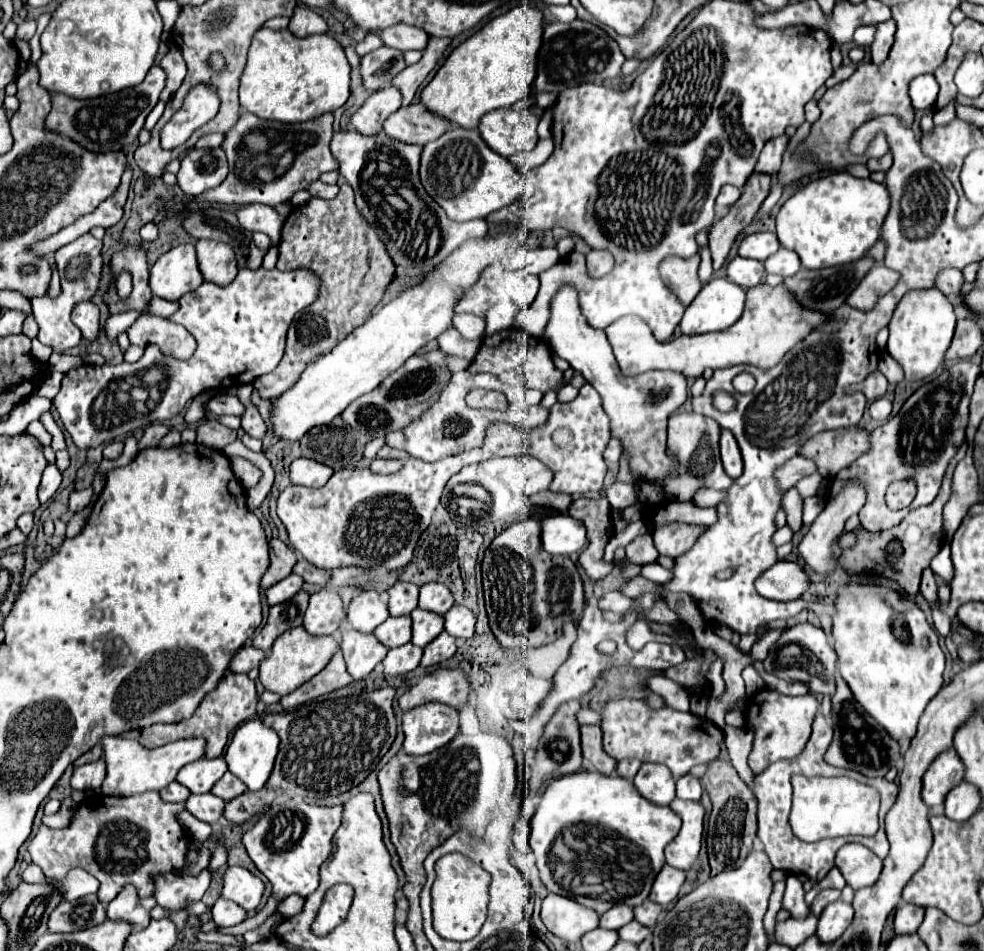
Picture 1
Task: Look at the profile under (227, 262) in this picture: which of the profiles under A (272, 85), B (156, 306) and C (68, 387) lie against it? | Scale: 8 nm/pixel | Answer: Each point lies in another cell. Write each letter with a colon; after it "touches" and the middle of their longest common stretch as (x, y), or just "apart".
A: apart
B: apart
C: touches (219, 284)

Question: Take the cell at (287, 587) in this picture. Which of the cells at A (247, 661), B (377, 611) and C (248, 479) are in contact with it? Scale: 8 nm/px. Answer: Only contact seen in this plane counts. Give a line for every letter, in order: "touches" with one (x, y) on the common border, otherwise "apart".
A: apart
B: apart
C: apart

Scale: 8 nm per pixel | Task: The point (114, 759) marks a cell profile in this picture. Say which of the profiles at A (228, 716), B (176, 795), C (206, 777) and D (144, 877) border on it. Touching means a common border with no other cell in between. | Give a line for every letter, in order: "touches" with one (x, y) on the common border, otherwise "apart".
A: touches (175, 740)
B: touches (167, 786)
C: touches (187, 764)
D: touches (128, 796)

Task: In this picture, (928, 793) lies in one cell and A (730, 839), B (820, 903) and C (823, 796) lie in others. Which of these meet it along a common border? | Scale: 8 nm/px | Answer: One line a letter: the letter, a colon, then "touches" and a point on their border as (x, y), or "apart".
A: apart
B: apart
C: apart

